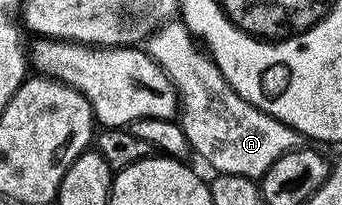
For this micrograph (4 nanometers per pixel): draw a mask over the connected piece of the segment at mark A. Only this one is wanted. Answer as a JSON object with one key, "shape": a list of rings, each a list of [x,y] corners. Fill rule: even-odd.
{"shape":[[[171,20],[154,35],[150,36],[146,49],[179,91],[180,124],[190,143],[191,150],[197,153],[213,168],[217,174],[244,176],[259,180],[268,168],[280,157],[293,149],[303,146],[304,137],[298,131],[284,125],[259,107],[244,101],[227,83],[209,54],[195,41],[186,24],[181,20]]]}

